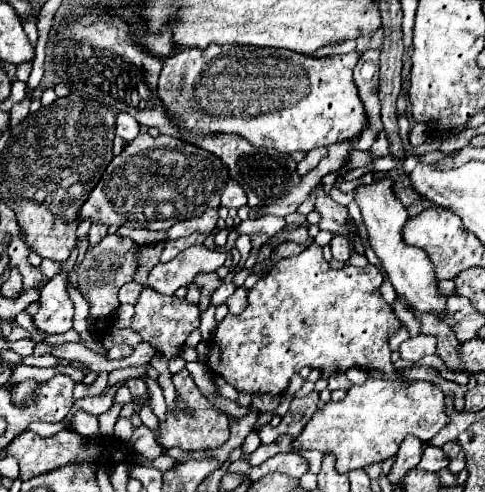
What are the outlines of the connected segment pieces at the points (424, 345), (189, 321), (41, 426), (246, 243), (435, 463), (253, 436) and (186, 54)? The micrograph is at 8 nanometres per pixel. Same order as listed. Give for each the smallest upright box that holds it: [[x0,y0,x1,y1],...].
[[399,335,437,363],[131,287,199,359],[27,419,69,437],[236,235,252,272],[417,445,449,473],[241,433,261,459],[157,43,367,155]]

